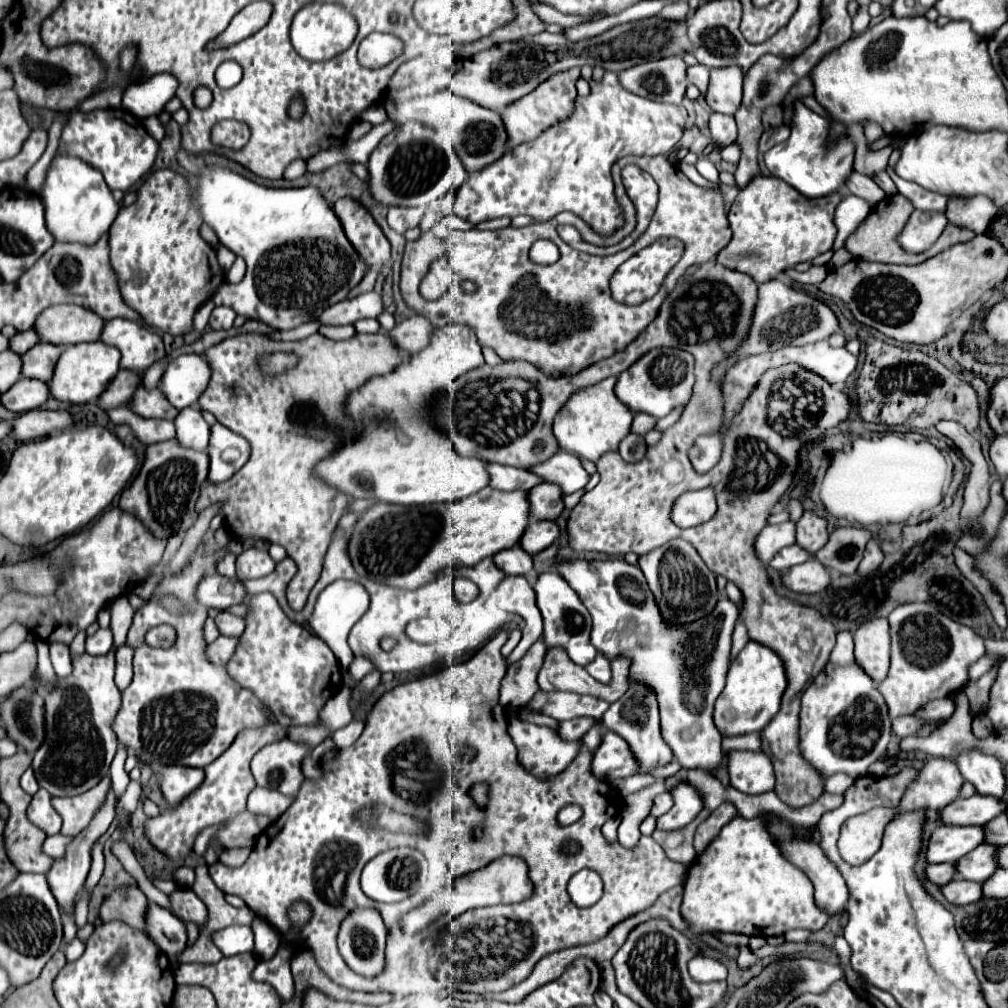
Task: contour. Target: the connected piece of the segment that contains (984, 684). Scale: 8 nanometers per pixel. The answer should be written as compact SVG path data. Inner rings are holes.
M1003 658L995 664L995 668L991 668L991 672L987 672L987 676L981 676L977 682L969 682L964 691L969 698L969 704L971 704L971 716L977 716L977 714L983 714L987 710L987 700L989 700L989 690L991 686L995 684L997 680L997 672L999 672L999 666L1001 666Z

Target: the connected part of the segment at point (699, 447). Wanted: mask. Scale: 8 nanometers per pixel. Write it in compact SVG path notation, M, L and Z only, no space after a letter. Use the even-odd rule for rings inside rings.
M699 436L695 446L689 450L689 460L695 472L709 472L721 458L721 440L719 436Z

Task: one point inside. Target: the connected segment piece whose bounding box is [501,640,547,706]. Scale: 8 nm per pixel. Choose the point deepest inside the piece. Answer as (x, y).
(520, 683)

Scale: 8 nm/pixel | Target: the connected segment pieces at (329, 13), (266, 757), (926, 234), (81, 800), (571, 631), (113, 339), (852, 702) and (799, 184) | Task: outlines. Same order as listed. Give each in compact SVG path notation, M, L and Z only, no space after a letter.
M313 2L301 8L291 24L291 42L297 54L301 57L314 61L316 57L326 56L329 60L335 55L347 50L357 36L357 20L347 12L347 8L341 8L341 4L331 2Z
M289 738L267 744L255 754L251 762L255 782L263 788L277 790L285 796L297 796L305 778L301 764L303 758L309 756L309 752L309 744L293 742Z
M913 212L903 232L897 236L897 242L905 252L911 254L925 252L935 244L945 224L947 218L941 212Z
M105 776L95 788L83 792L81 796L53 798L51 804L59 812L59 816L63 818L61 834L75 836L77 832L81 832L81 828L85 828L89 824L89 820L93 818L93 814L97 812L97 808L105 800L109 786L111 786L111 780L109 780L109 776Z
M543 572L539 574L535 582L535 594L537 594L537 606L543 614L543 640L549 648L563 646L569 654L569 658L579 664L587 666L595 658L595 648L591 648L591 614L571 590L571 586L557 574L557 572Z
M107 320L101 340L121 350L121 368L143 370L165 356L163 340L147 326L127 320Z
M855 660L847 666L827 664L801 696L801 752L825 778L845 772L853 778L867 774L869 766L885 756L891 742L891 718L875 682L861 672Z
M797 102L795 116L791 122L791 136L769 152L765 152L767 170L773 176L785 180L789 186L793 186L807 198L823 198L831 192L839 192L853 172L855 146L849 138L843 138L835 148L825 148L827 132L829 122L823 116L805 108L801 102Z

